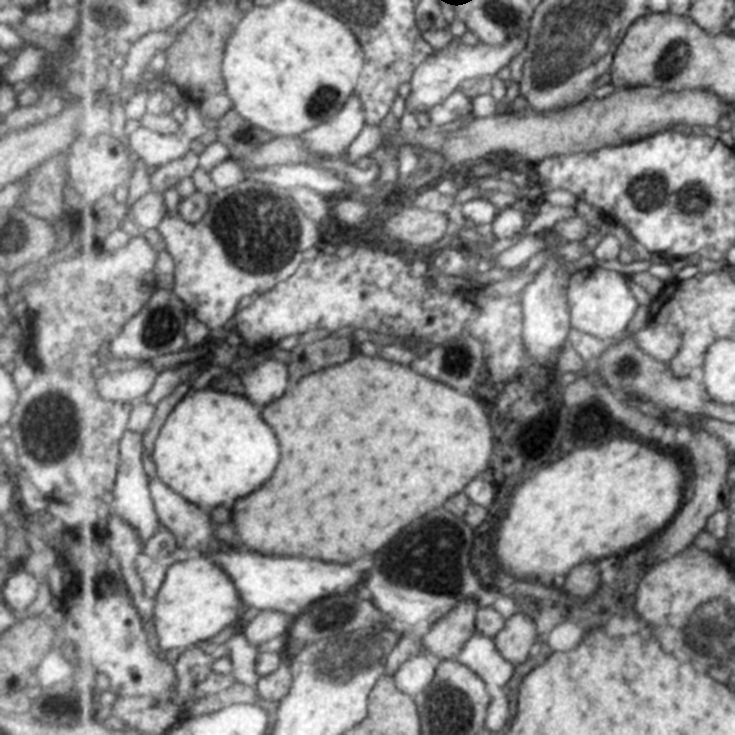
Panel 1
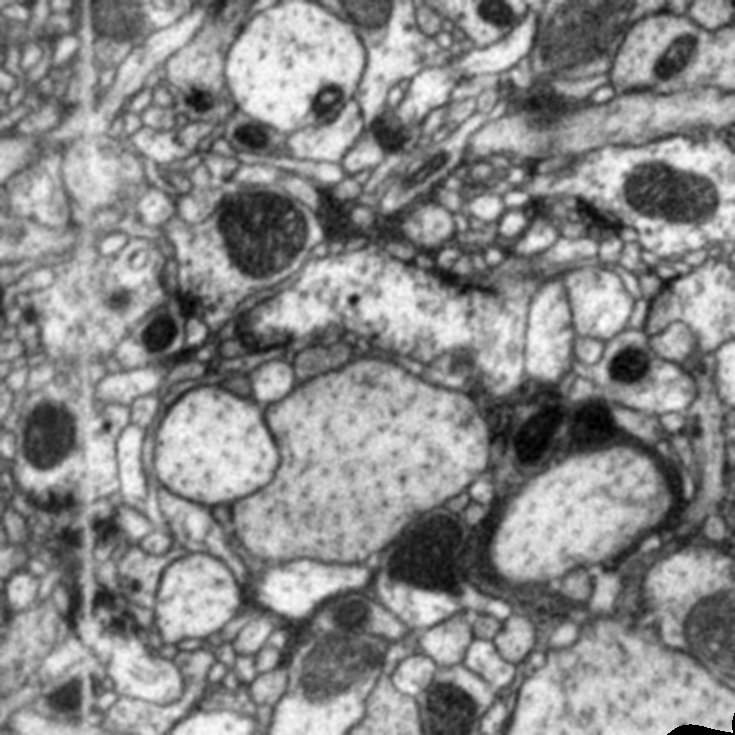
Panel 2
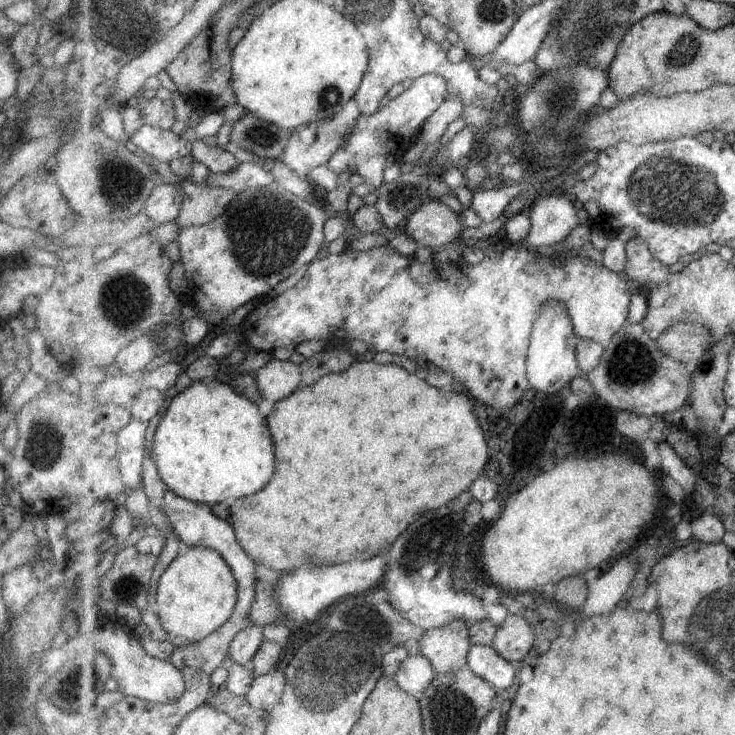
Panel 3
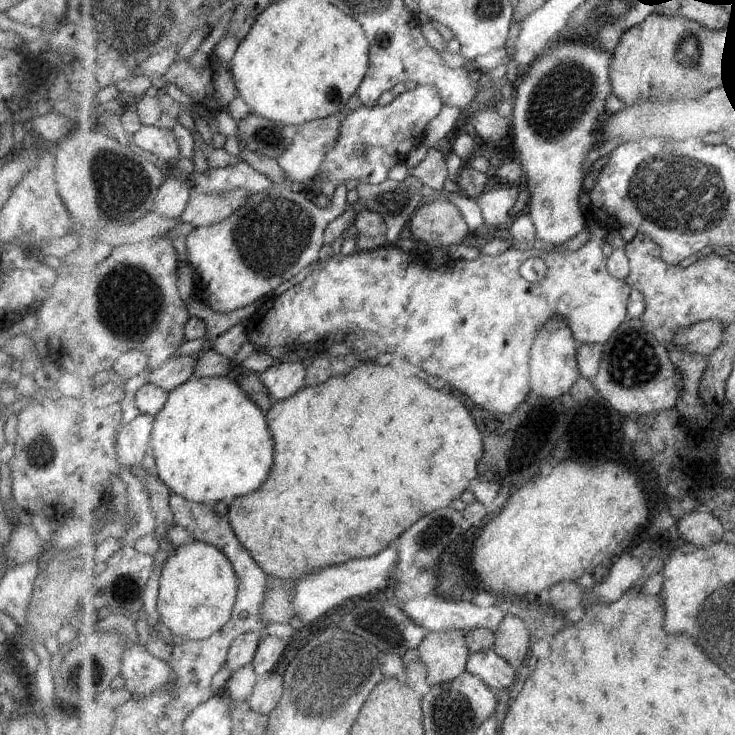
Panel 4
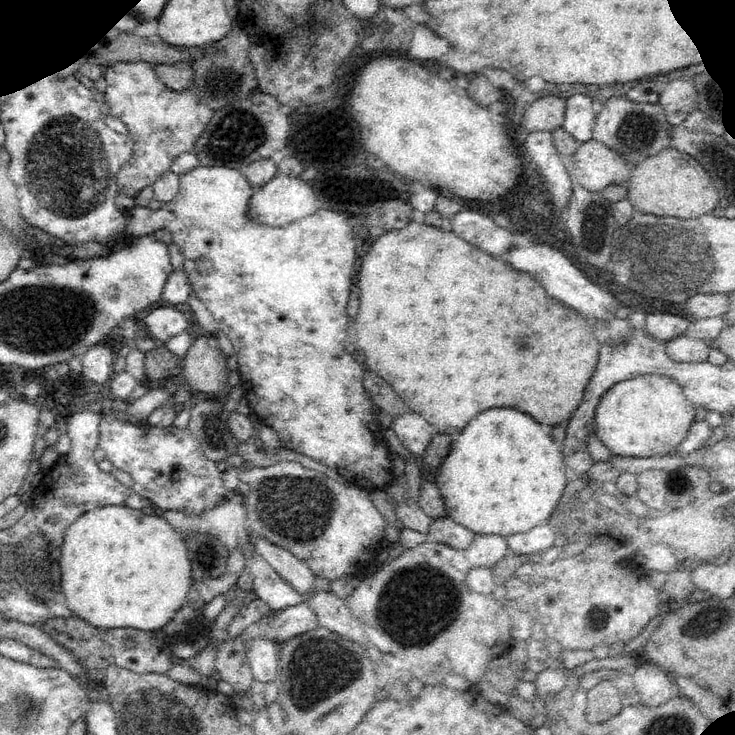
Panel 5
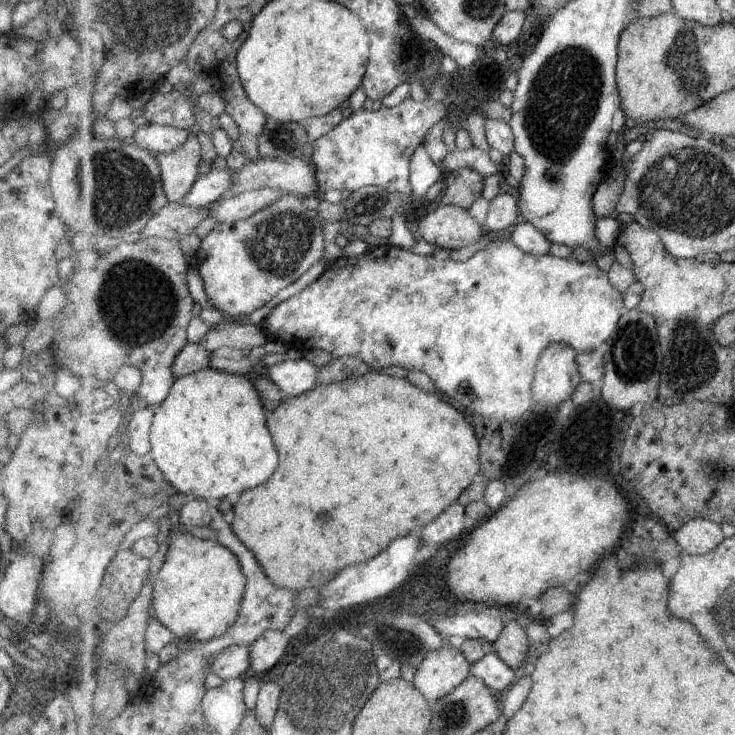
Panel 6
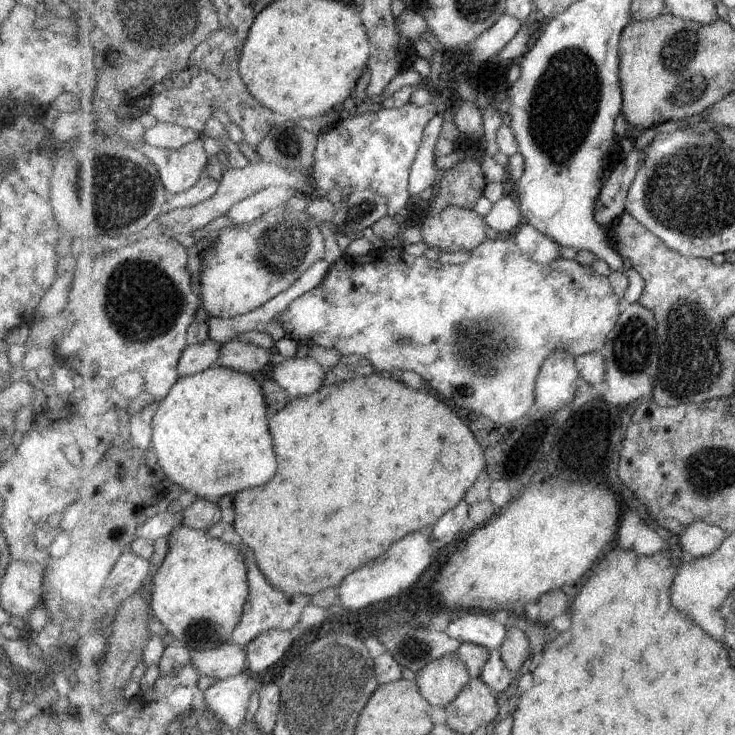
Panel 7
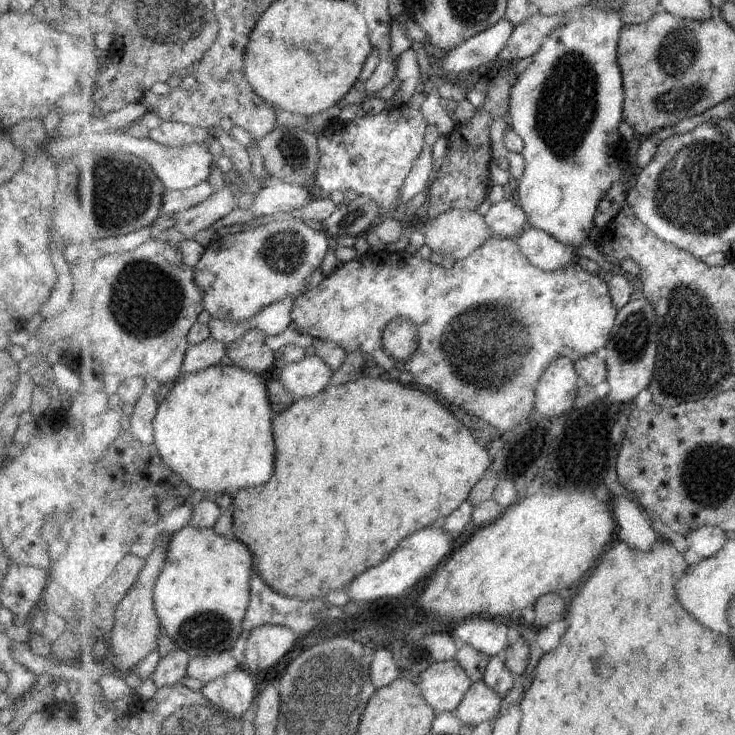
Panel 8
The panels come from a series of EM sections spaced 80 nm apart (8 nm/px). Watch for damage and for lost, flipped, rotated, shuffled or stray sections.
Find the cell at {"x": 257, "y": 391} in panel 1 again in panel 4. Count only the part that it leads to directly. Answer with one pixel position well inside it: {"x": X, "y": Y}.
{"x": 283, "y": 380}

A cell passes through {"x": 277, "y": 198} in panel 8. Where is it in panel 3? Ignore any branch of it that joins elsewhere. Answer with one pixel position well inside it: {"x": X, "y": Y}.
{"x": 202, "y": 205}

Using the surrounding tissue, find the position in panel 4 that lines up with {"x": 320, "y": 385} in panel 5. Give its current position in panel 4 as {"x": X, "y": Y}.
{"x": 374, "y": 317}

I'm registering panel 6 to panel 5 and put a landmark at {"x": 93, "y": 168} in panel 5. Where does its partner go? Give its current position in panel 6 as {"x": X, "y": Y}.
{"x": 671, "y": 216}

